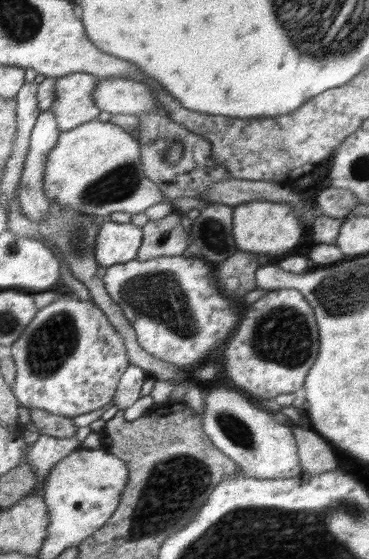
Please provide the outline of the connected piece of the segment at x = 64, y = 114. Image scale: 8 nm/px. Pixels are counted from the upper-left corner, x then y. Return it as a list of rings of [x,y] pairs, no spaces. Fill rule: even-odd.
[[[77,72],[56,79],[56,98],[50,110],[56,116],[58,130],[70,130],[103,116],[93,102],[94,89],[96,77],[93,74]]]

